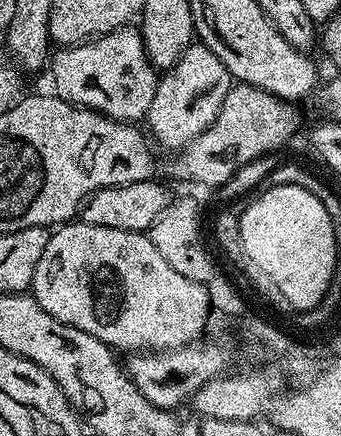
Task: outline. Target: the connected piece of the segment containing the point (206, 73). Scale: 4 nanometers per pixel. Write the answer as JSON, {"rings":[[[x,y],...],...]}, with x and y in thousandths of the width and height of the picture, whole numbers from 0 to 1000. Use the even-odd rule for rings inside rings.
{"rings":[[[563,99],[531,117],[519,144],[466,179],[466,197],[449,218],[449,236],[437,236],[437,255],[425,271],[425,296],[440,321],[452,330],[457,323],[478,342],[513,342],[510,346],[545,342],[554,326],[578,319],[578,310],[589,310],[589,300],[610,296],[630,278],[630,268],[648,255],[648,236],[660,236],[660,218],[680,200],[683,179],[660,144],[648,144],[648,135],[636,135],[636,126],[613,117],[613,108],[601,108],[592,99]]]}

